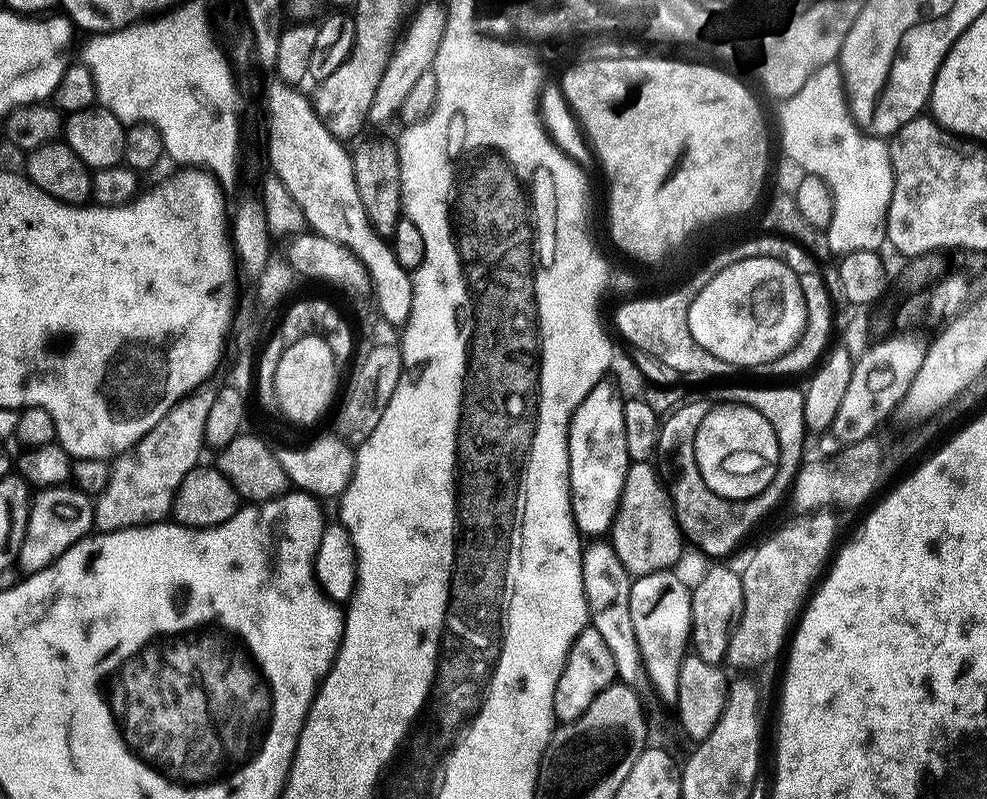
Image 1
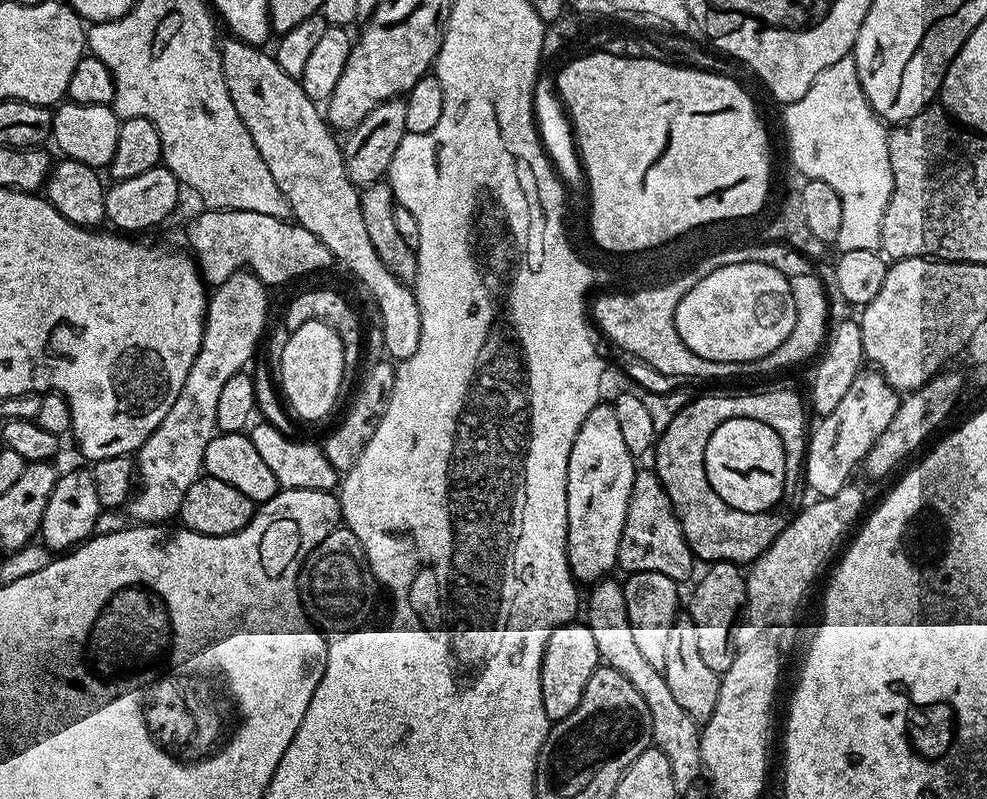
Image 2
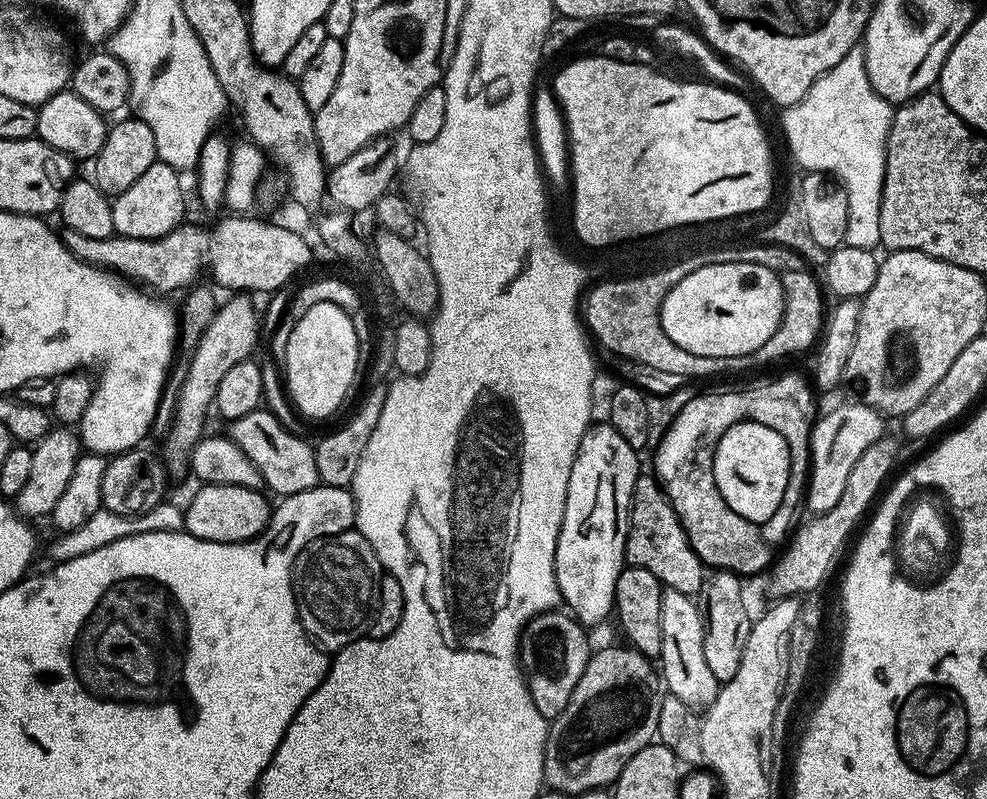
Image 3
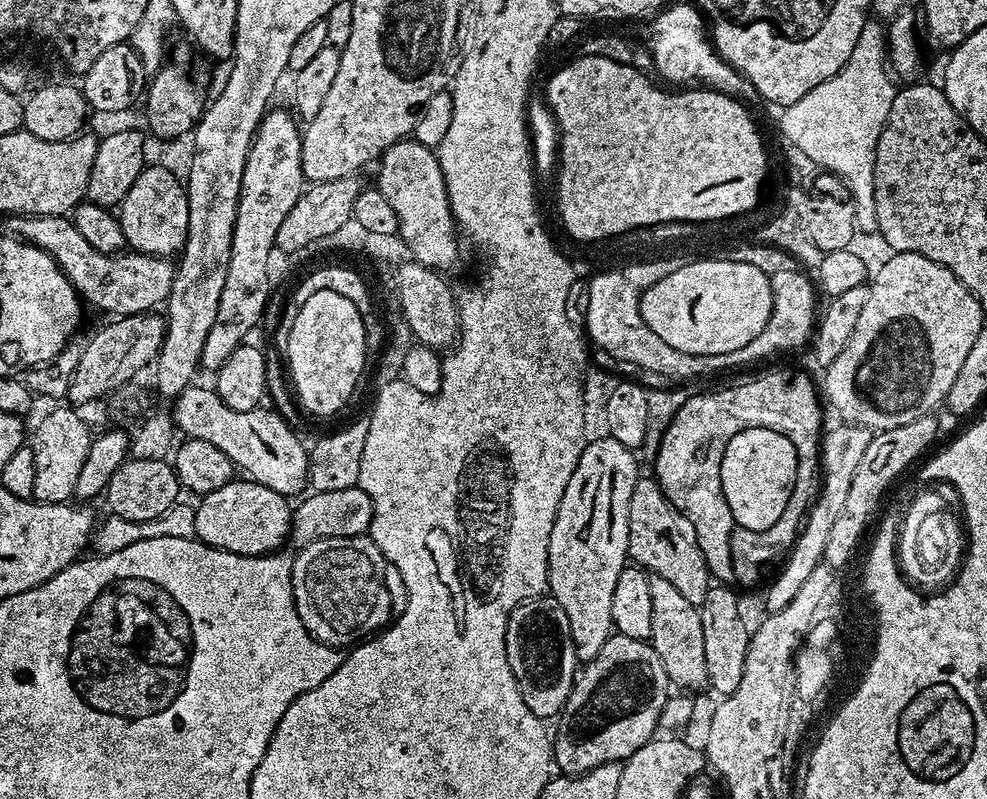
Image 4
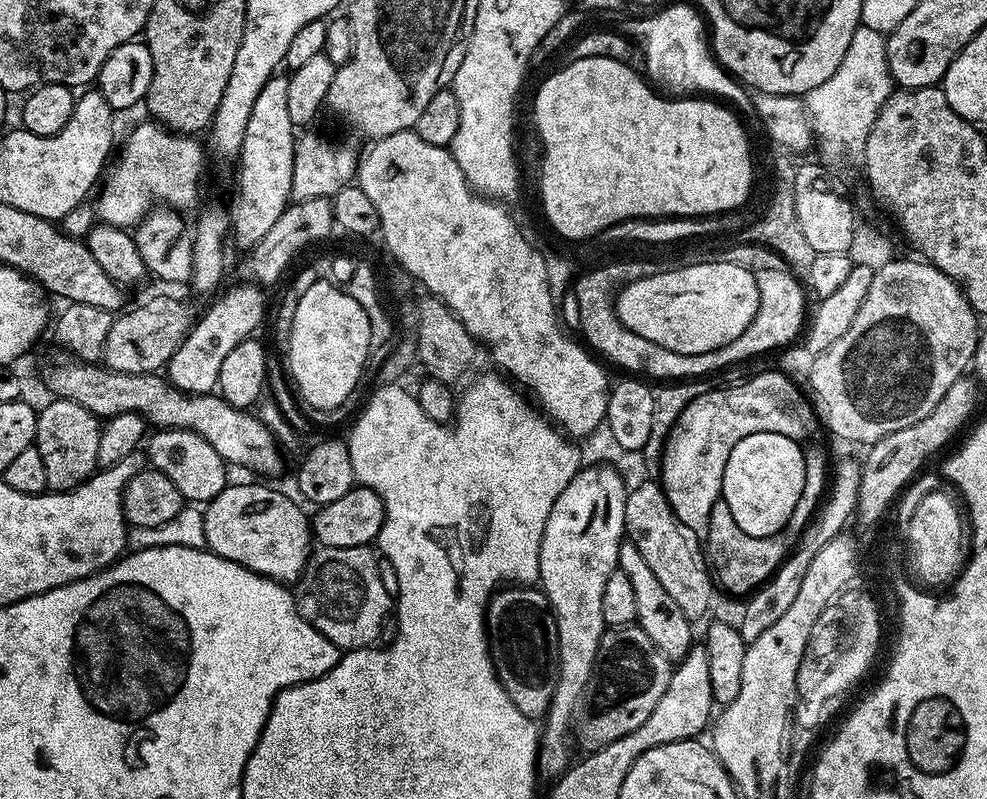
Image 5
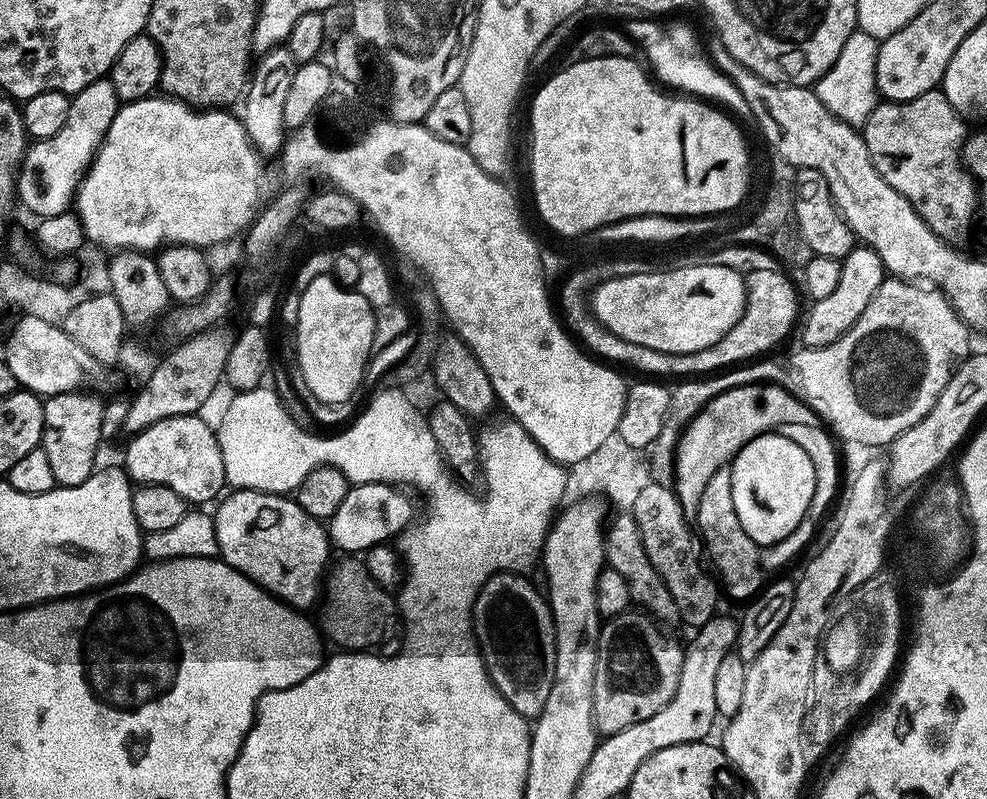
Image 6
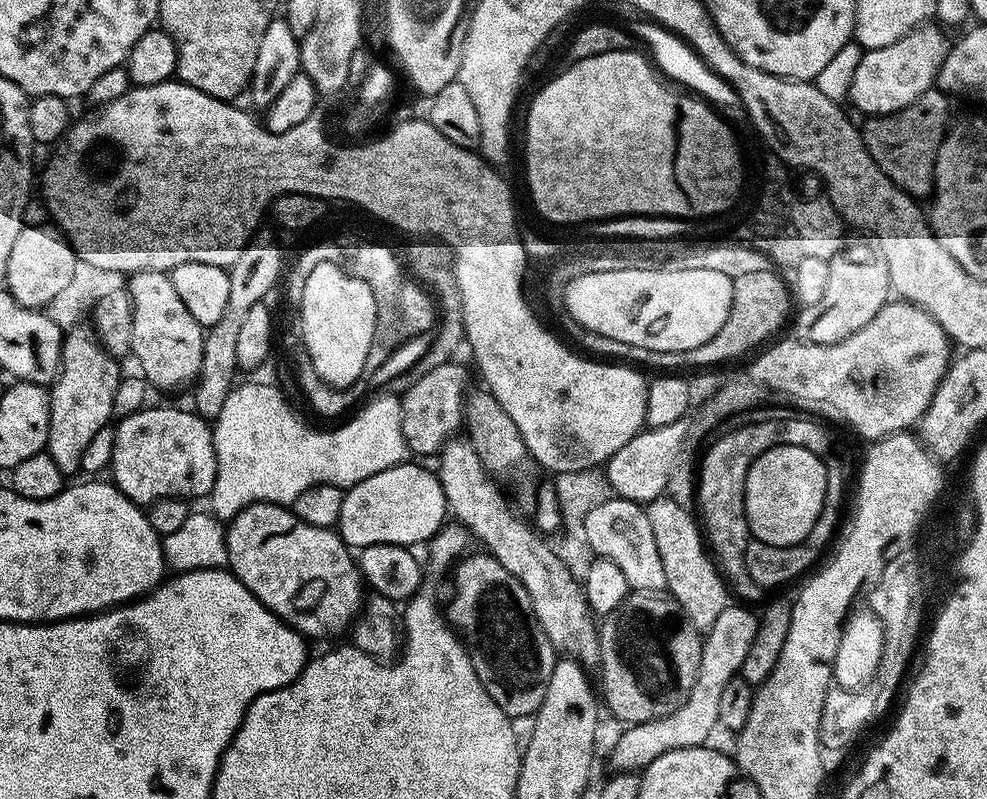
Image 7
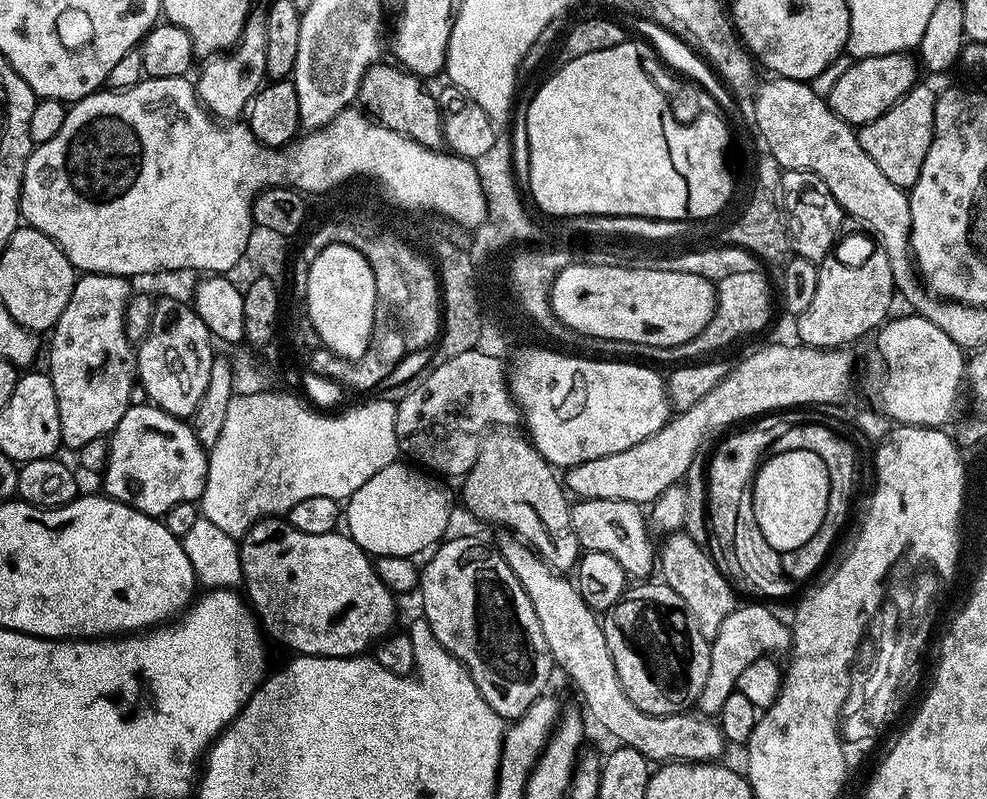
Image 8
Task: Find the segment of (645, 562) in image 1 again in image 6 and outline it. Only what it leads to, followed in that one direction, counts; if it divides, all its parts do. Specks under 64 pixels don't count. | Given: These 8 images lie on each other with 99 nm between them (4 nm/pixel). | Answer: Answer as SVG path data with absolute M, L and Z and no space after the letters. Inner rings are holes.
M650 483L639 492L630 511L638 522L638 530L642 534L642 546L646 546L646 554L654 570L658 570L662 582L666 582L666 590L670 590L678 606L680 620L688 623L689 629L700 628L707 620L717 615L718 584L712 576L713 581L704 573L704 568L700 565L700 556L696 553L698 540L694 535L693 525L684 516L675 491Z

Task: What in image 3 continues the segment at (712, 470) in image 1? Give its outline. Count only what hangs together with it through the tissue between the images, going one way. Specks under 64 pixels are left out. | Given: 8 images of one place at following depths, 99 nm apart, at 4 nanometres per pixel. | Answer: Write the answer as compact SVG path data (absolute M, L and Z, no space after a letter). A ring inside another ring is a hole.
M744 420L722 434L715 445L713 458L714 482L726 506L754 524L766 522L781 505L782 494L794 476L786 438L782 438L778 430L770 430L770 426Z

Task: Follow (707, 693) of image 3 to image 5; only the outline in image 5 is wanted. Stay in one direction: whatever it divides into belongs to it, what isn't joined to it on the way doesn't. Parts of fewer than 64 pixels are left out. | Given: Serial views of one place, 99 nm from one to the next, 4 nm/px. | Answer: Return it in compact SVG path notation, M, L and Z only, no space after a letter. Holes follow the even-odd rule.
M630 542L621 543L618 550L618 568L626 574L626 578L630 578L630 582L634 582L634 598L638 601L636 611L638 627L650 637L654 646L658 646L658 650L662 650L662 654L669 662L683 660L686 653L694 646L693 621L688 620L686 614L682 614L678 602L674 602L674 598L670 598L669 592L663 588L662 582L658 582L658 577L655 576L654 570L650 570L646 558L642 558L638 546Z

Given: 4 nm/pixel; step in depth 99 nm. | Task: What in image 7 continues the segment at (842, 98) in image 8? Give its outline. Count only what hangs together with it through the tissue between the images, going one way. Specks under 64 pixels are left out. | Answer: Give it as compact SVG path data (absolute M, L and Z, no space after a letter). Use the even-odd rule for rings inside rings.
M925 22L911 28L898 42L890 46L867 49L854 70L847 103L853 104L865 117L889 116L910 106L937 83L942 62L946 62L950 47L949 33L939 23Z

